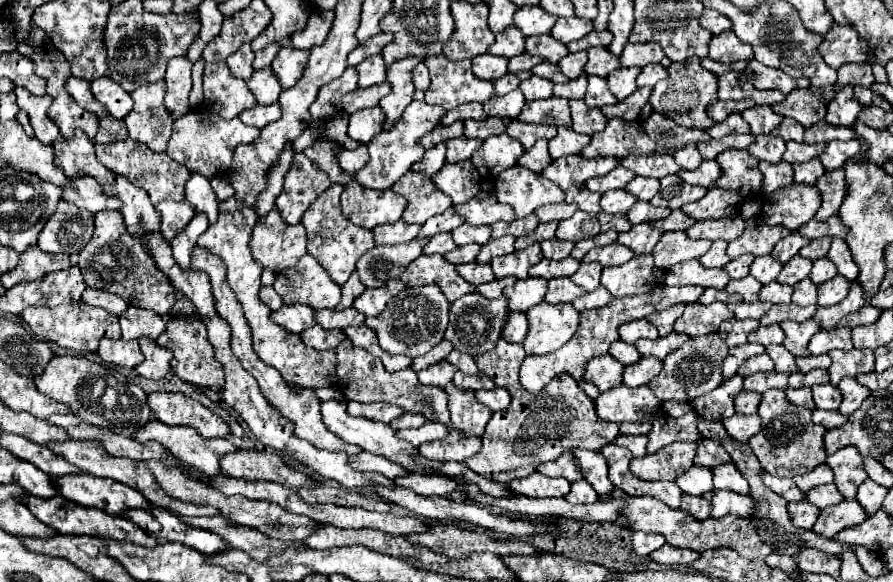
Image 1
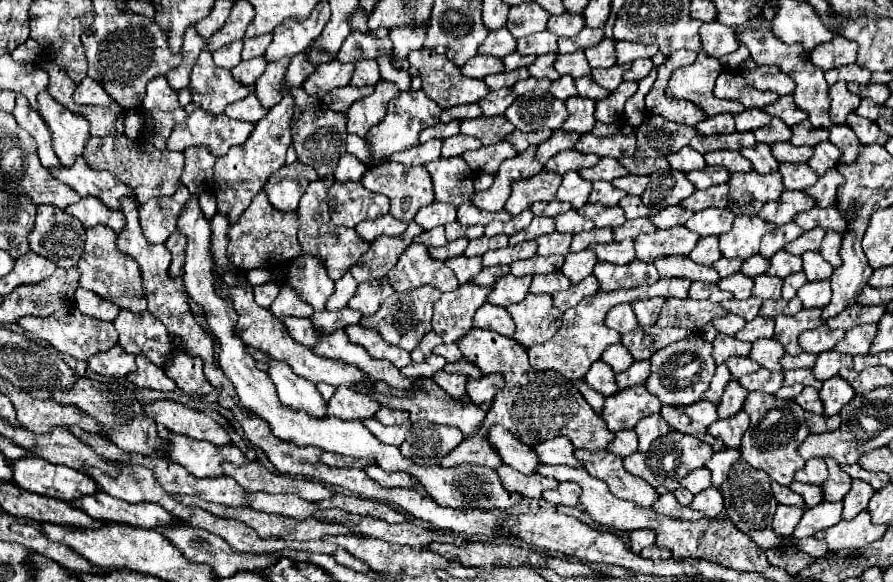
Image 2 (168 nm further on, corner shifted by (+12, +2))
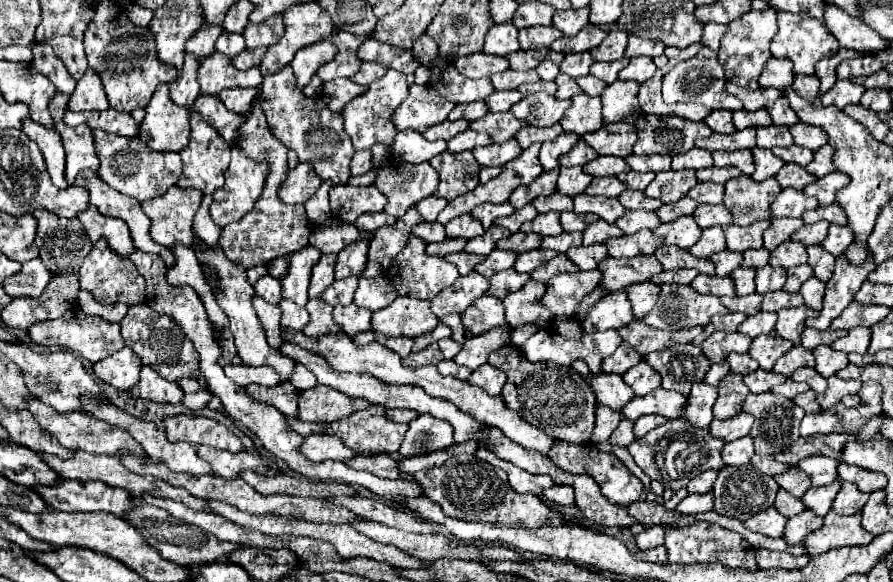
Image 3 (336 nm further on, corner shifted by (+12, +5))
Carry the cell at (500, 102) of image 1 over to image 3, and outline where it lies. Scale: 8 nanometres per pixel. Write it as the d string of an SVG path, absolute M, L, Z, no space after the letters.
M496 90L486 98L486 104L492 112L508 112L520 100L522 100L522 94L518 90L502 90L502 92Z

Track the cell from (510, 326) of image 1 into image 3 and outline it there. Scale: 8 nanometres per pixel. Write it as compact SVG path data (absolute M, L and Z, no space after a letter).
M480 296L470 308L466 308L462 314L464 328L472 334L484 334L496 326L506 326L504 318L504 304L502 300L494 296Z

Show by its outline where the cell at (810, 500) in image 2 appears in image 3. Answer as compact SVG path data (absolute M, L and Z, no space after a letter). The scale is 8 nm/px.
M792 466L788 472L780 474L780 476L774 476L774 480L778 482L778 486L786 492L790 492L792 496L796 498L802 498L804 492L810 488L810 482L808 482L808 476L804 476L804 472L800 472L798 466Z

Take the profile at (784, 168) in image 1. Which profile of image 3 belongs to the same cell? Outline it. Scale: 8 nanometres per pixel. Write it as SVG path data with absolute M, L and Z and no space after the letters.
M750 176L732 178L724 188L724 204L732 212L734 224L738 226L748 226L752 222L772 218L770 204L782 192L774 178L756 182Z

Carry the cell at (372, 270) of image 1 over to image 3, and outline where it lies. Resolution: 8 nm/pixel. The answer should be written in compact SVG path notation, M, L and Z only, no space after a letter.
M412 206L404 216L396 220L394 226L383 226L374 233L374 240L370 242L370 254L368 254L368 266L362 276L380 276L384 270L388 270L390 262L396 258L398 252L404 250L412 226L420 224L424 218L418 214L418 210Z

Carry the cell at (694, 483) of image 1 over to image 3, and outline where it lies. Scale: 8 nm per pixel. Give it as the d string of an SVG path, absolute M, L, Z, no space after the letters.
M716 470L702 472L698 478L694 478L694 480L686 486L686 490L688 490L690 494L694 494L694 492L698 492L698 494L706 494L706 492L710 492L710 490L712 490L712 484L714 484L716 476L718 476L718 472L716 472Z

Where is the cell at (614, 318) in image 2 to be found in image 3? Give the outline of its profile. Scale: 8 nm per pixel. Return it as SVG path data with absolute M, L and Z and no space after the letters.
M616 290L616 292L606 294L604 300L600 300L600 304L592 306L588 316L584 316L584 320L582 320L582 330L588 332L588 326L594 332L610 330L610 328L618 330L632 320L634 320L634 314L632 314L632 306L628 302L626 292Z

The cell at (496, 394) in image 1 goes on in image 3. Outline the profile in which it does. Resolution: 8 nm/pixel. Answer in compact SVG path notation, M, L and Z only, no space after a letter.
M484 364L478 370L474 370L468 378L468 382L472 386L480 386L482 390L486 390L490 396L498 396L506 384L506 374L500 372L498 368Z

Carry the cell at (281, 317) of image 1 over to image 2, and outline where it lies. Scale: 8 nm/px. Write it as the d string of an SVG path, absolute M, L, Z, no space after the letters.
M282 287L280 295L274 299L274 303L270 305L270 311L276 315L276 319L282 319L284 315L292 315L292 317L310 317L314 313L314 309L300 301L296 297L296 293L290 287Z

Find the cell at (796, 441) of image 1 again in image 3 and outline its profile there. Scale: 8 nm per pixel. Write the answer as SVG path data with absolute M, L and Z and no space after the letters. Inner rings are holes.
M764 392L764 394L748 394L748 398L742 404L742 410L752 414L756 418L750 434L754 436L754 444L756 444L756 454L752 458L752 466L756 466L758 470L762 470L768 476L774 474L782 474L786 472L790 466L786 464L778 464L772 460L772 456L776 452L782 452L786 448L790 448L796 440L798 440L798 428L800 428L800 420L804 418L804 410L798 408L796 404L792 404L788 398L772 394L772 392ZM768 420L774 420L774 430L768 430Z

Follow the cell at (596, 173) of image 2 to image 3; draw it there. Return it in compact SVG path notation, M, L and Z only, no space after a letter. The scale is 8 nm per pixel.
M598 156L596 160L584 166L584 172L590 176L616 176L622 172L630 172L624 158L618 156Z

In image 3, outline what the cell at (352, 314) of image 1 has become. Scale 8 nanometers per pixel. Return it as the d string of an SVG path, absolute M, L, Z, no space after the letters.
M356 304L334 306L334 320L350 338L356 336L358 332L368 332L372 328L370 318L372 318L372 312L358 308Z

